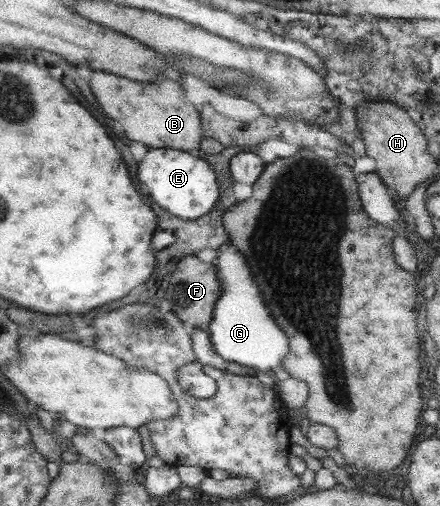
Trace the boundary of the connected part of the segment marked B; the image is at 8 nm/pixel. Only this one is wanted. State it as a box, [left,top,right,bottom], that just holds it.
[89,73,204,152]

